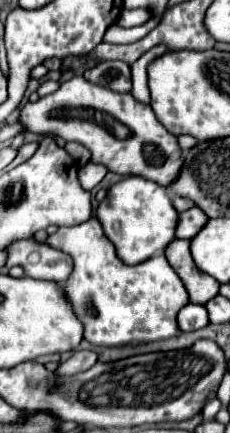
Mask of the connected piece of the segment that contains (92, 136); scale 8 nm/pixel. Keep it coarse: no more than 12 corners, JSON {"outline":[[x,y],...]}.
{"outline":[[79,75],[23,105],[25,133],[165,187],[177,137],[149,105]]}

